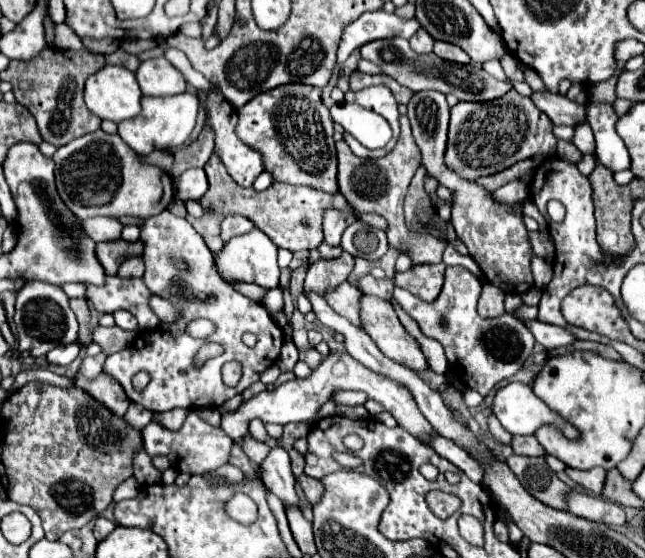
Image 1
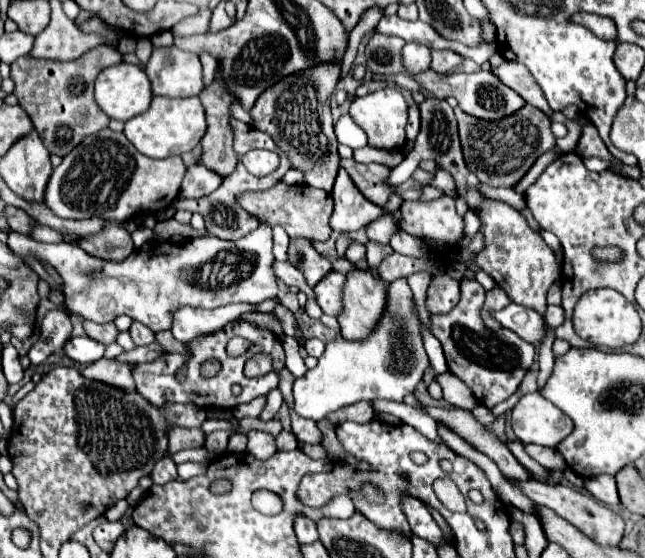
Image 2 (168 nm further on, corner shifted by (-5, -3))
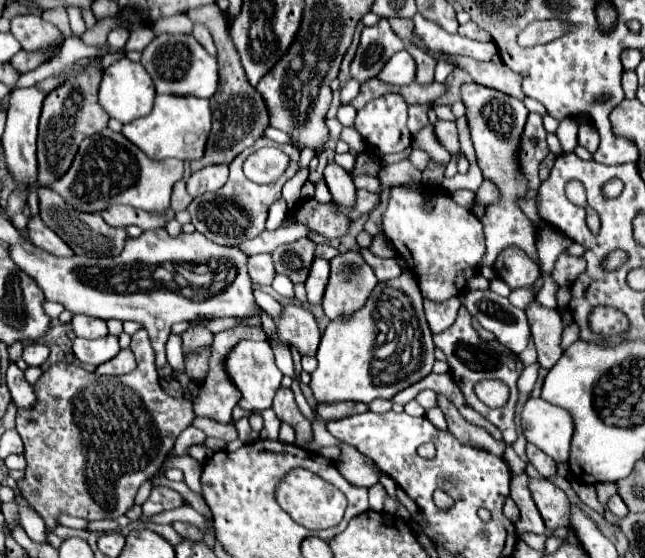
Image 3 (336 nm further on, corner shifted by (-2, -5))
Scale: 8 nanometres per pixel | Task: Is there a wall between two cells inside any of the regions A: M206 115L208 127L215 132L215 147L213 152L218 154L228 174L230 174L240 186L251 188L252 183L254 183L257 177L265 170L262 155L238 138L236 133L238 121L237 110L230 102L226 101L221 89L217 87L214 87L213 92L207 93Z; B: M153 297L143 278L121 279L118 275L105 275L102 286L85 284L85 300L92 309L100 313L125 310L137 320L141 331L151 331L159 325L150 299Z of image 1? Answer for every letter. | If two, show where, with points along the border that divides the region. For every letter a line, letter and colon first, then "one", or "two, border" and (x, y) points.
A: one
B: one

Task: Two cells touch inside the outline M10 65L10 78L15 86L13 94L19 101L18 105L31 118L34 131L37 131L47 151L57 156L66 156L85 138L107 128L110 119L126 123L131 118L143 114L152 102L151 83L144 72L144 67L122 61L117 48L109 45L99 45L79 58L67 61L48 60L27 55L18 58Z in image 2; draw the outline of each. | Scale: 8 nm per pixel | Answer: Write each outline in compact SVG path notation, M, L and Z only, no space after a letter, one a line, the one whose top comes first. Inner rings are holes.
M99 45L79 58L67 61L48 60L27 55L11 63L10 78L18 105L27 112L34 131L50 154L64 157L85 138L108 127L110 118L95 103L94 83L97 75L108 66L122 61L117 48Z
M125 61L105 68L97 75L94 83L95 103L108 118L122 123L146 112L152 102L152 97L151 83L144 72L144 67L128 64Z

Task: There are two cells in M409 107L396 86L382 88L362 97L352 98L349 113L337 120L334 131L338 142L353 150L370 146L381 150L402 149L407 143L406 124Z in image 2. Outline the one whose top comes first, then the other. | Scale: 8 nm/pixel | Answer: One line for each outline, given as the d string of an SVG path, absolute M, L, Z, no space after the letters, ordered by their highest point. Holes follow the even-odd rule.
M396 86L382 88L370 92L362 97L352 98L349 113L353 120L367 132L368 146L381 150L402 149L407 143L406 124L408 121L409 107L401 91Z
M343 114L341 118L337 120L334 131L338 142L353 150L364 148L364 146L368 145L367 132L363 130L360 124L357 124L357 122L353 120L351 114Z

